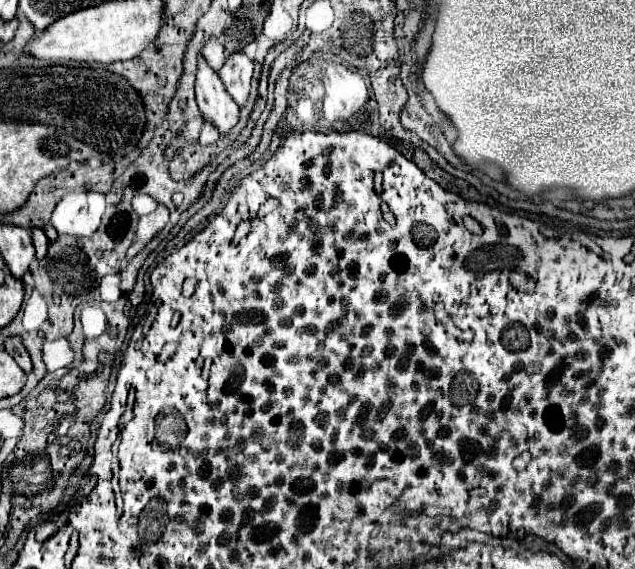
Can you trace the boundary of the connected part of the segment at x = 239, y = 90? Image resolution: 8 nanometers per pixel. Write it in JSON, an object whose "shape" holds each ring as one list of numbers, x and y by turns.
{"shape":[[234,52,226,58,226,64,218,72,226,92,234,98,234,102,244,108,248,102,250,92,250,78,252,78,252,60,244,52]]}

